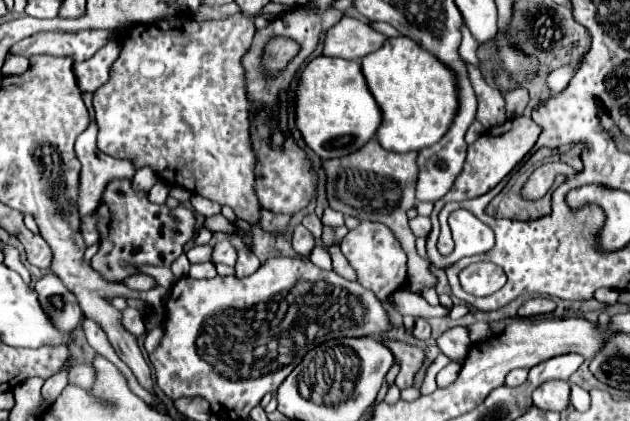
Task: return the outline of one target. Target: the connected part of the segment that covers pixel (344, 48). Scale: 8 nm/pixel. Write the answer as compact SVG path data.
M343 16L335 26L327 30L323 54L345 60L361 60L363 56L379 50L383 40L385 36L371 30L369 24Z

